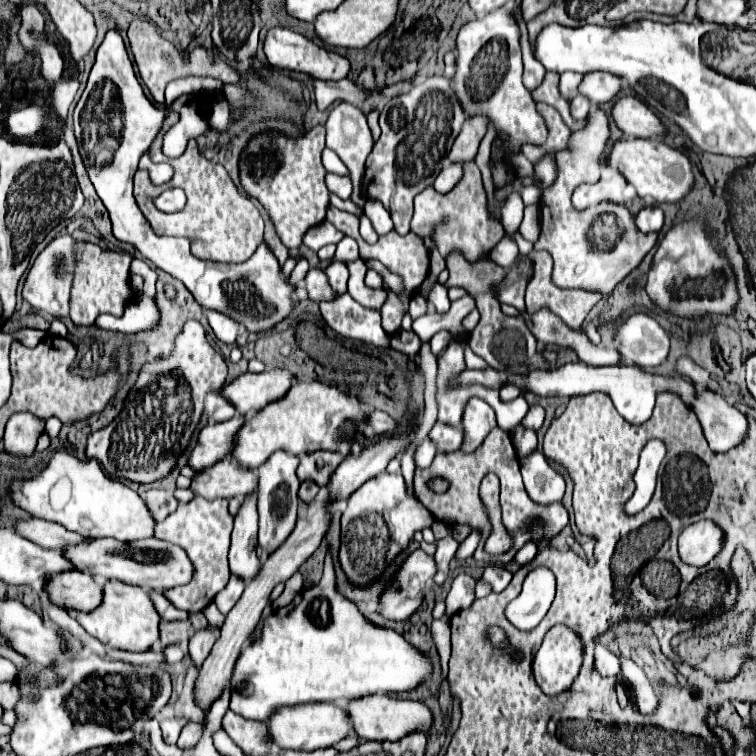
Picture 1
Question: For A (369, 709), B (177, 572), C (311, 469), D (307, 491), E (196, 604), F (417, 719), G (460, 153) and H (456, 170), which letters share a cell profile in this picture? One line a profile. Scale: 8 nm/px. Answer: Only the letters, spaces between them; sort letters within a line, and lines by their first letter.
A F
B
C
D
E
G
H

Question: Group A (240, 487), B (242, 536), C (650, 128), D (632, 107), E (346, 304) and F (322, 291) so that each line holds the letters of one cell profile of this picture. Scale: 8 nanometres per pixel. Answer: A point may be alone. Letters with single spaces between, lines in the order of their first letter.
A
B
C D
E
F

